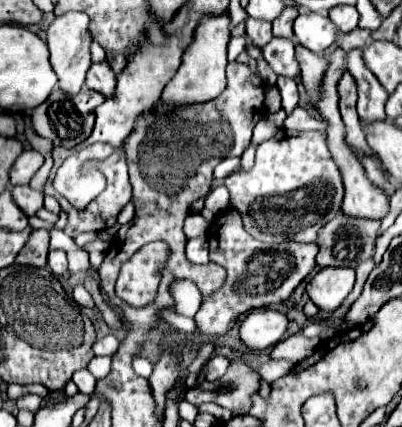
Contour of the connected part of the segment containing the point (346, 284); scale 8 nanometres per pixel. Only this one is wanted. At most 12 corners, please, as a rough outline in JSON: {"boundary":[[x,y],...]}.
{"boundary":[[323,267],[305,291],[333,313],[355,285],[355,269]]}

